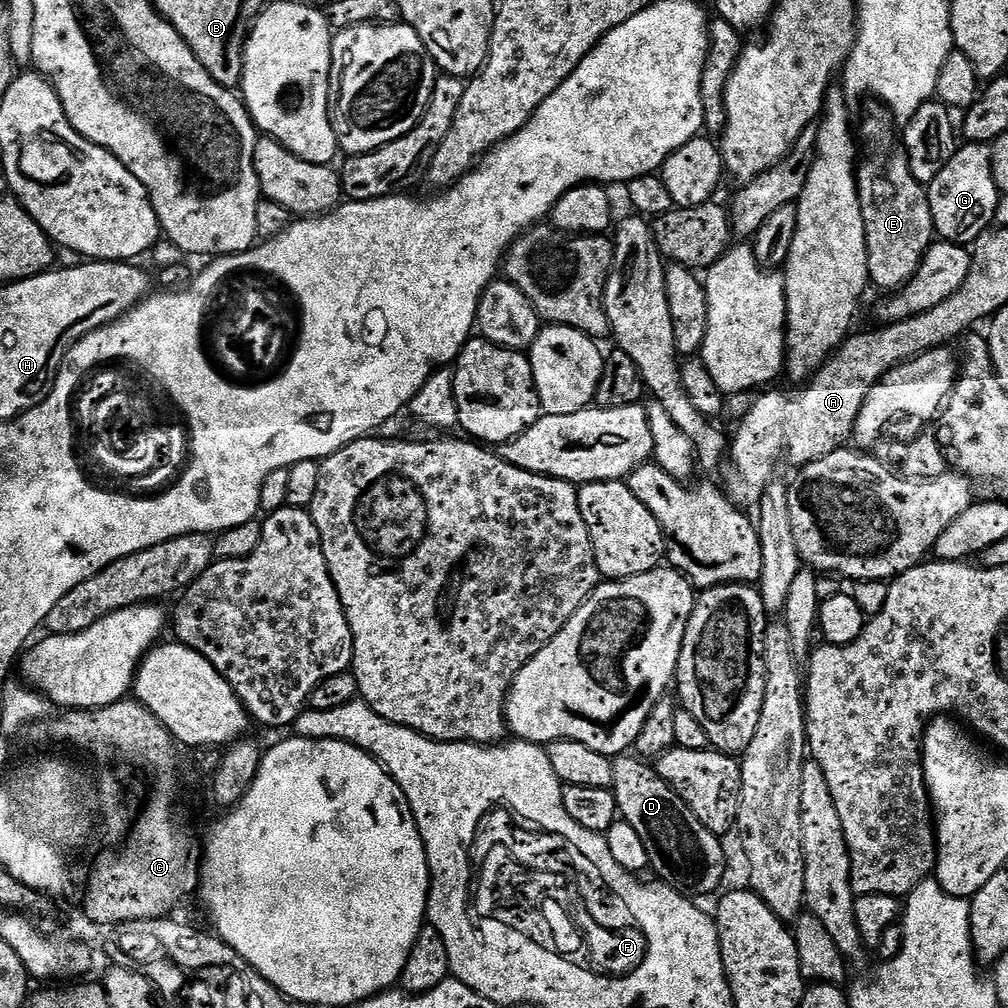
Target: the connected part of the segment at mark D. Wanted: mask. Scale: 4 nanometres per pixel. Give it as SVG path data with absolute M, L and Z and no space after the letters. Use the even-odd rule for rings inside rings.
M621 754L612 760L614 778L612 793L616 795L616 811L622 820L634 828L635 833L642 838L642 843L649 856L648 868L656 871L661 881L672 888L677 888L689 898L708 896L724 880L724 848L721 837L714 835L698 818L694 818L694 810L678 798L678 794L656 772L651 763L637 758L632 754Z

